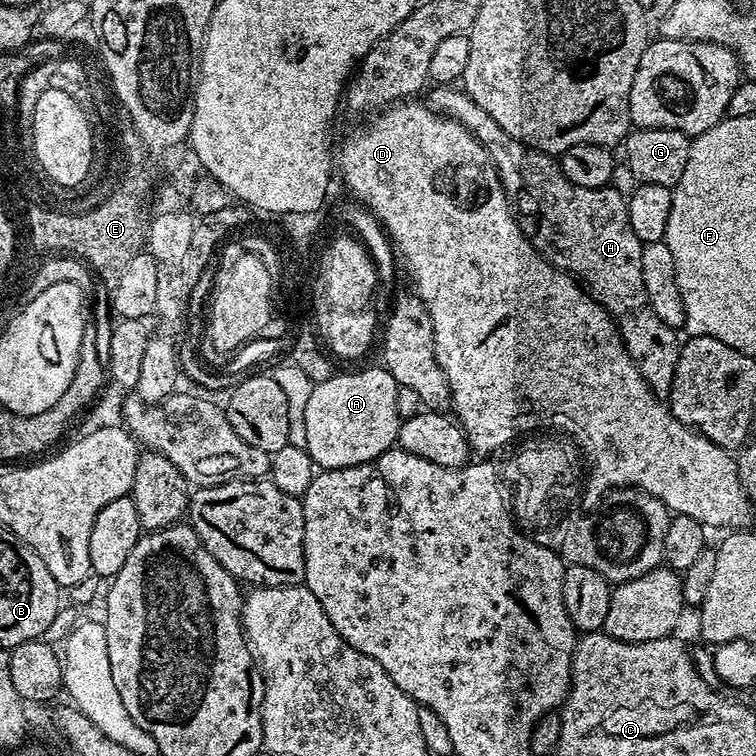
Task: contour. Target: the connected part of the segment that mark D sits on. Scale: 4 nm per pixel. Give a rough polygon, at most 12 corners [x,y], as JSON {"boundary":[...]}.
{"boundary":[[412,98],[338,144],[428,313],[473,453],[580,432],[744,530],[737,457],[672,416],[525,238],[490,154]]}

